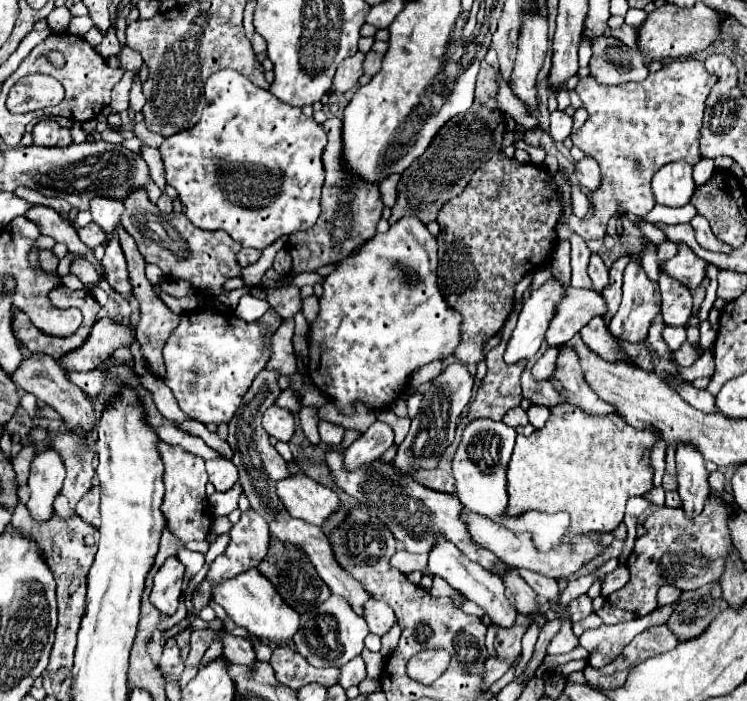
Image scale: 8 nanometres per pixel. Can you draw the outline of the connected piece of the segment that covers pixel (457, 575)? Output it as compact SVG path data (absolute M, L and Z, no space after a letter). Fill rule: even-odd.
M437 535L435 545L433 545L431 551L429 551L429 571L431 571L433 575L443 577L453 589L461 591L469 601L481 605L481 607L487 611L487 615L489 615L489 619L491 619L493 625L503 627L503 629L509 629L509 627L515 625L517 609L515 609L515 605L505 597L505 585L503 585L503 581L501 581L497 575L487 573L481 565L477 565L477 563L465 559L463 553L459 553L457 547L455 547L449 539L445 539L443 535Z

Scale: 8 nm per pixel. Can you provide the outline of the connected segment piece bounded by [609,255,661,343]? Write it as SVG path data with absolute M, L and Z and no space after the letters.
M631 255L629 263L627 263L627 267L625 267L625 275L623 275L621 305L619 305L619 311L615 313L615 317L611 319L609 331L611 331L615 337L625 339L625 341L631 341L631 343L643 341L643 339L645 339L643 327L651 327L651 323L653 323L653 319L659 315L659 311L661 311L659 285L647 277L647 273L645 273L643 267L641 267L639 257L637 257L637 255Z

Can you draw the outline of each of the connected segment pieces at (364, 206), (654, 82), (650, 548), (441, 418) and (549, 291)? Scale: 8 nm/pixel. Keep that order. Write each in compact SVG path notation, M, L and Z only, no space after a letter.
M329 117L323 123L323 129L327 133L329 143L323 153L325 183L323 183L323 197L321 197L321 215L313 225L313 229L293 233L293 237L289 237L287 247L293 257L293 267L289 277L295 277L303 271L317 271L319 267L345 259L357 245L365 243L375 235L375 225L379 223L383 213L379 187L365 185L351 173L345 173L345 169L341 167L341 119Z
M693 57L667 61L667 63L663 63L663 69L659 69L657 73L651 73L645 81L639 81L639 83L605 87L605 85L597 85L597 81L593 81L593 77L585 77L579 81L575 91L581 97L583 107L589 111L589 119L585 121L585 125L579 131L571 133L571 139L573 139L575 147L585 151L589 157L593 157L599 163L603 183L601 183L601 189L597 189L597 193L593 193L593 207L595 207L593 217L577 219L575 215L569 215L569 217L563 217L561 223L557 225L559 245L556 246L551 257L551 267L553 276L557 277L566 289L571 287L569 283L571 274L571 244L569 240L573 233L581 235L585 241L601 239L601 237L605 237L607 221L613 213L633 213L643 219L655 207L655 197L651 191L653 175L667 163L683 159L683 161L695 165L701 159L699 129L703 123L705 99L709 97L713 85L715 85L715 77L705 73L703 63Z
M709 497L703 513L689 521L683 509L659 507L651 517L645 519L647 533L635 539L635 549L627 559L627 569L631 573L629 583L611 593L597 615L603 623L621 623L643 617L657 609L657 589L661 585L673 585L681 591L695 591L707 583L721 577L721 565L725 563L725 549L729 549L731 537L727 529L729 507L719 497Z
M451 363L449 367L445 367L433 379L431 389L427 389L423 393L421 409L419 409L417 417L411 421L411 429L409 429L405 441L399 445L393 467L401 469L403 473L409 473L409 469L433 469L433 467L437 467L437 461L441 459L445 449L453 443L457 417L461 415L463 407L469 403L471 389L473 389L473 377L463 363Z
M549 279L541 289L533 291L531 297L525 299L517 327L511 333L503 355L507 365L531 359L539 351L549 317L553 315L553 309L561 297L565 297L563 285L557 279Z

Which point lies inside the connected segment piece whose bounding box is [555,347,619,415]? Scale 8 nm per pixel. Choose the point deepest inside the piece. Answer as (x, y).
(569, 373)

